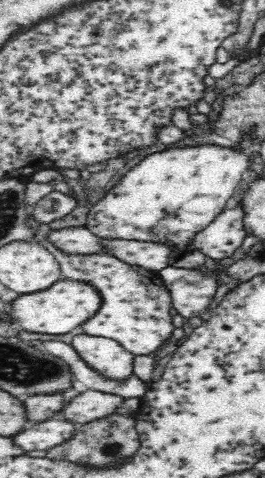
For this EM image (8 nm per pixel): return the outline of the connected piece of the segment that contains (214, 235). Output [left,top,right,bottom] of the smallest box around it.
[191,180,249,260]

